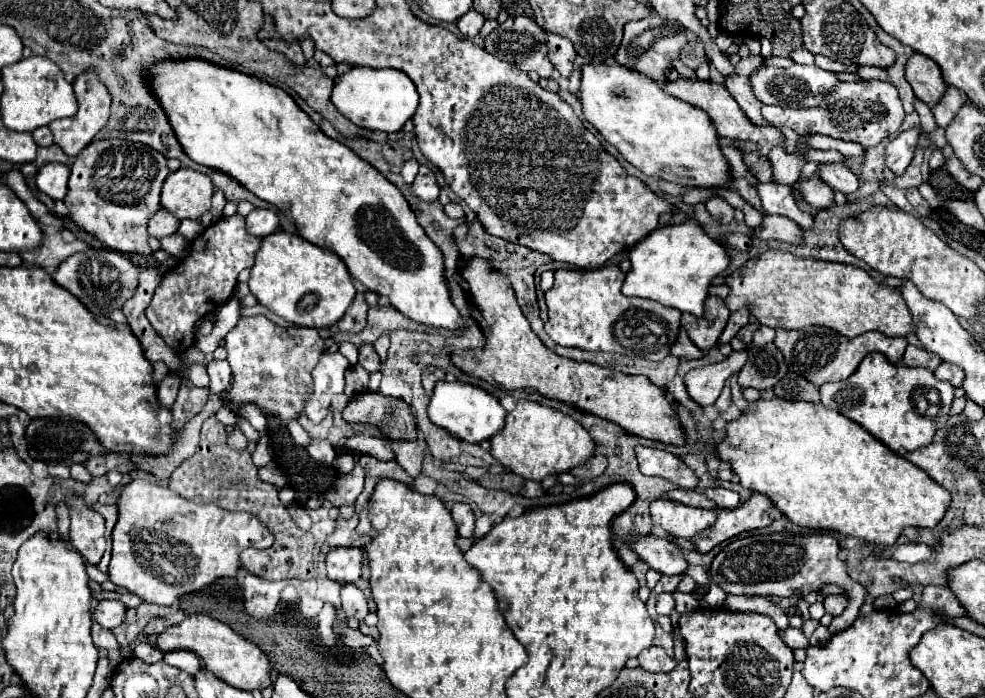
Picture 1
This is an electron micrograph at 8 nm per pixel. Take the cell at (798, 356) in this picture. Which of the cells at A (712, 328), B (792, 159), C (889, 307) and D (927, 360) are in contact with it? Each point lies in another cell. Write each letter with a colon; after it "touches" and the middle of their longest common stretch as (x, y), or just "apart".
A: apart
B: apart
C: touches (841, 333)
D: touches (903, 353)

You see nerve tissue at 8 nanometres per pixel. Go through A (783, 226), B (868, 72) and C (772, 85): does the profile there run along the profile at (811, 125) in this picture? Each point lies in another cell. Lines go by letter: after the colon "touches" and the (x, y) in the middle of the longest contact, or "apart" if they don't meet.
A: apart
B: touches (879, 79)
C: touches (803, 108)

